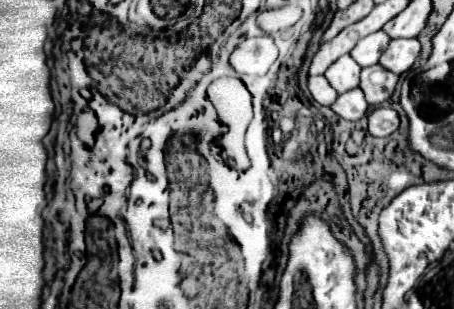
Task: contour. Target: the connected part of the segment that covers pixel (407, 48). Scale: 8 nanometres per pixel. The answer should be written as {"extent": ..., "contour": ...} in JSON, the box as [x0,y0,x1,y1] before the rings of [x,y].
{"extent":[379,38,421,74],"contour":[[[401,38],[401,40],[391,40],[391,44],[387,46],[387,52],[383,52],[379,62],[387,70],[395,74],[403,74],[413,66],[419,54],[421,54],[421,42],[417,38],[411,38],[411,40]]]}

